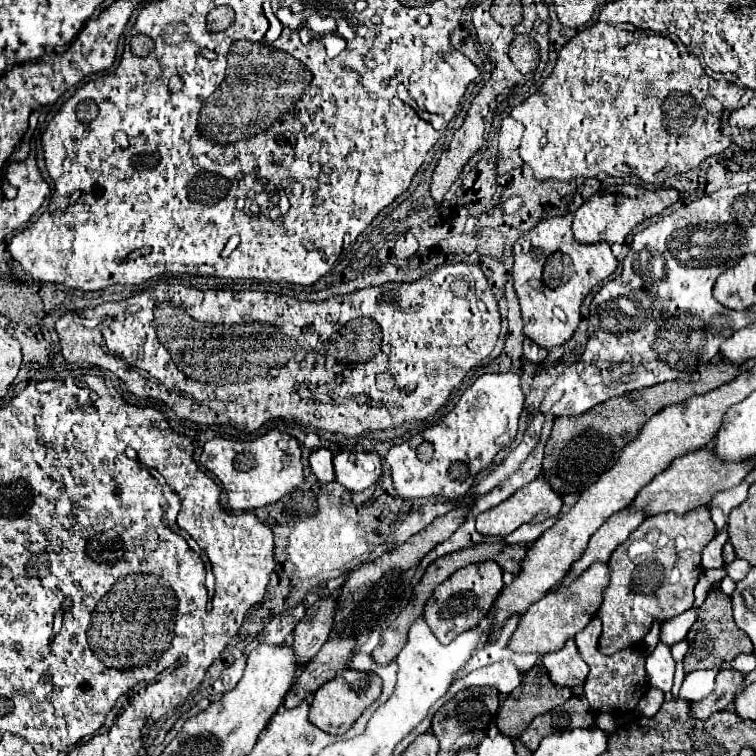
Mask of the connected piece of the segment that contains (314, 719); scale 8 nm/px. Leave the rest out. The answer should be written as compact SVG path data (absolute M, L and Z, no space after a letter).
M345 669L345 673L339 673L339 677L335 677L335 681L329 681L327 685L323 685L313 695L311 711L309 711L309 721L315 727L319 727L321 731L329 733L329 735L343 735L345 731L349 731L349 727L359 719L359 715L379 695L381 695L381 681L379 681L379 677Z

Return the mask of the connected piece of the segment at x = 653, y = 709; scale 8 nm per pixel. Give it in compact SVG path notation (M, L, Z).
M649 689L641 697L641 701L637 705L637 713L645 715L645 717L653 717L657 713L657 709L663 705L663 701L665 701L665 693L661 689Z

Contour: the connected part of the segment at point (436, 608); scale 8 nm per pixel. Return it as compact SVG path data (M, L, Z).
M483 561L475 565L467 565L459 571L455 571L447 581L443 581L435 593L431 595L431 601L425 605L425 621L433 635L439 639L439 643L447 645L451 639L455 639L459 633L469 631L479 625L479 621L487 615L491 609L495 597L503 589L503 571L495 561Z

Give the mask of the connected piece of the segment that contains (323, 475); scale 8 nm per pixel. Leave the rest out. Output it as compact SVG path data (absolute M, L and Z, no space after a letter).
M317 449L309 457L311 471L317 475L319 481L333 481L335 479L335 469L333 469L333 453L329 449Z

